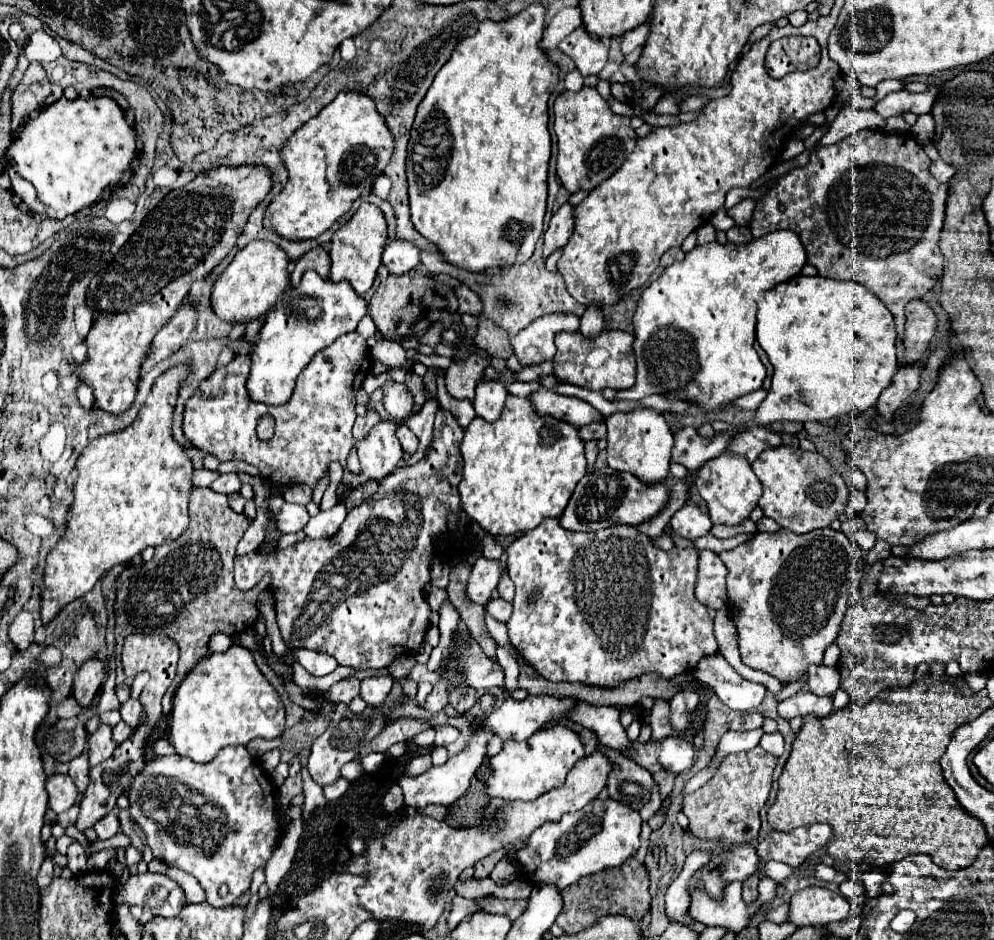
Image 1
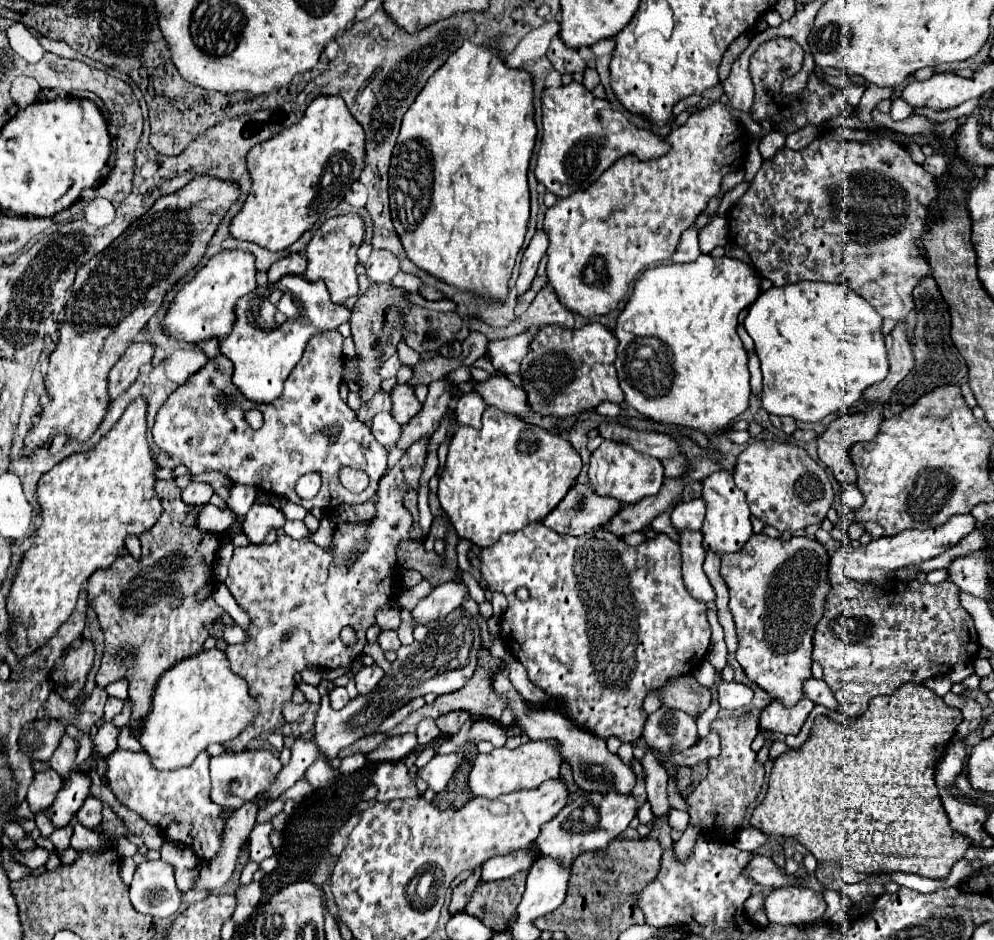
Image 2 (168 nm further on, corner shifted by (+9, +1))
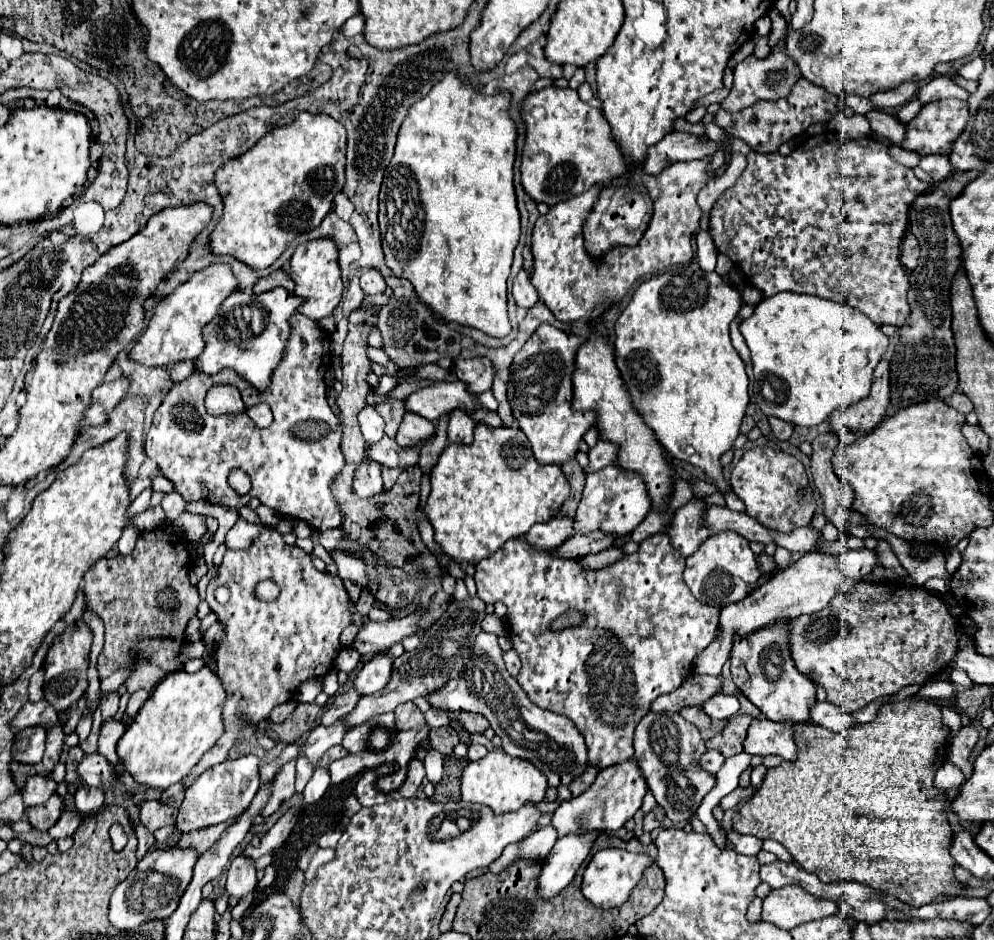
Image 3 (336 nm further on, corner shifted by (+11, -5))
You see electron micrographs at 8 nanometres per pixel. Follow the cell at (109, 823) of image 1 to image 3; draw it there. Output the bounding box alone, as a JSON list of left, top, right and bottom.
[75,786,103,816]

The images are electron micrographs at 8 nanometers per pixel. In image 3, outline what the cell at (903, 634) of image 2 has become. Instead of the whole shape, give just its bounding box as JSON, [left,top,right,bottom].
[791,582,963,714]

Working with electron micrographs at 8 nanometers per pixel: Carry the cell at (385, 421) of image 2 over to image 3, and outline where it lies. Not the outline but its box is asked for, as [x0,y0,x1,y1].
[359,406,385,446]

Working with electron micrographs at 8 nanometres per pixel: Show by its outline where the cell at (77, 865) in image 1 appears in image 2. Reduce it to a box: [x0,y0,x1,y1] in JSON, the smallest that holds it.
[49,824,73,852]

